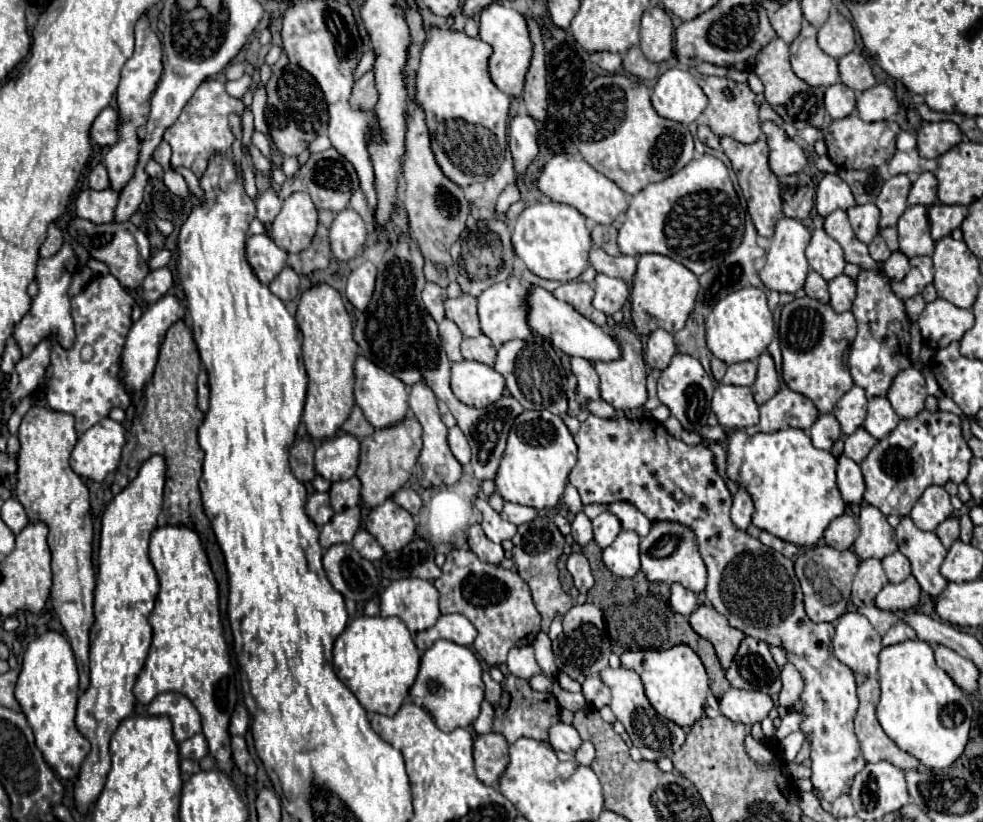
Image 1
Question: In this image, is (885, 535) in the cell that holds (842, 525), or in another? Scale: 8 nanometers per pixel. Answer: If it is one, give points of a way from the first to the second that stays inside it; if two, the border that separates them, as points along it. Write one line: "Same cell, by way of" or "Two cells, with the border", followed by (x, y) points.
Two cells, with the border (852, 549), (855, 540), (857, 540), (860, 534), (860, 528), (856, 518)

